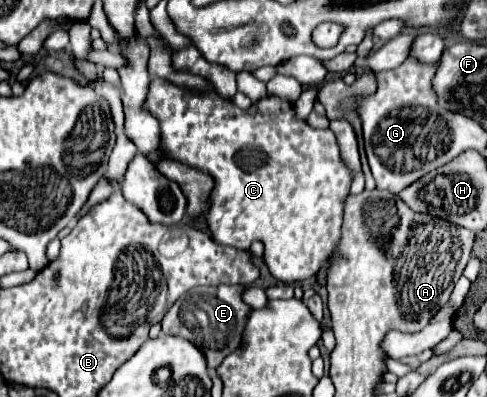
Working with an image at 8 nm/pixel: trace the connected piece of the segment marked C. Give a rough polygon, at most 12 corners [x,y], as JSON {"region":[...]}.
{"region":[[153,78],[166,150],[216,242],[318,274],[352,184],[330,128]]}

